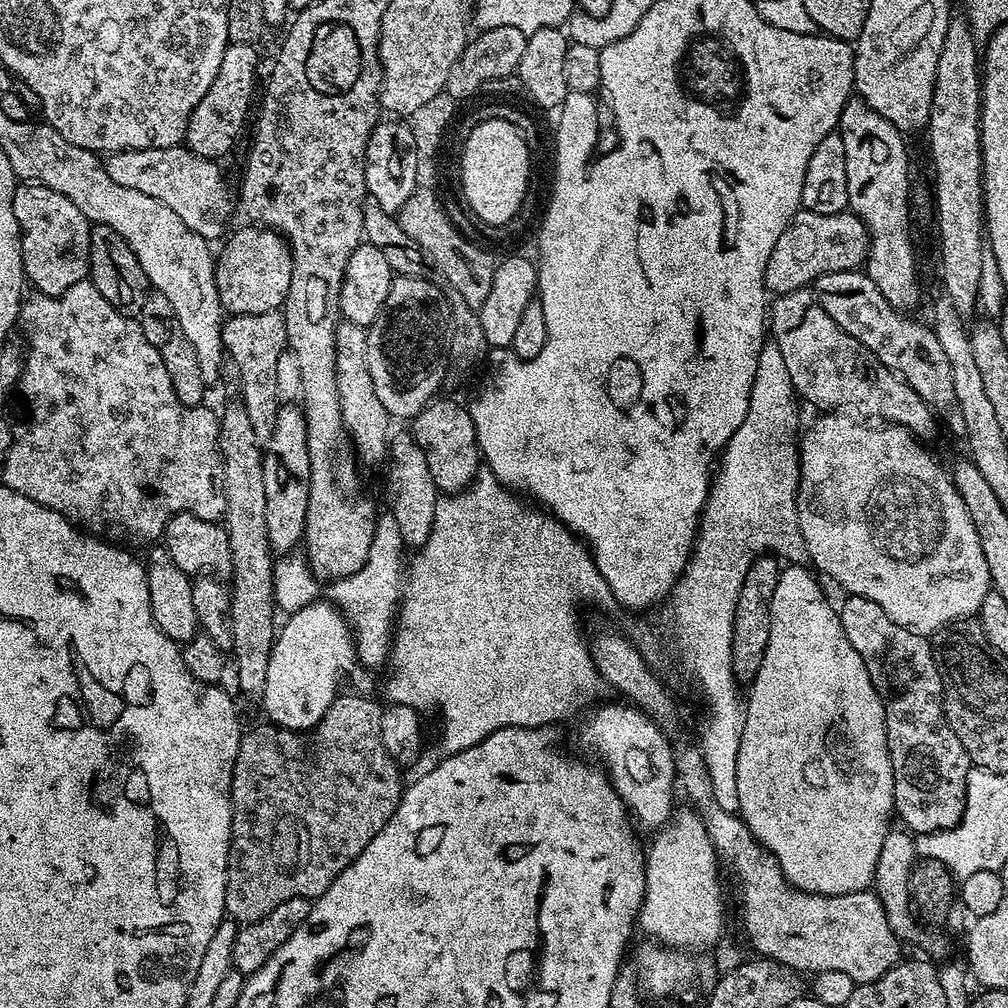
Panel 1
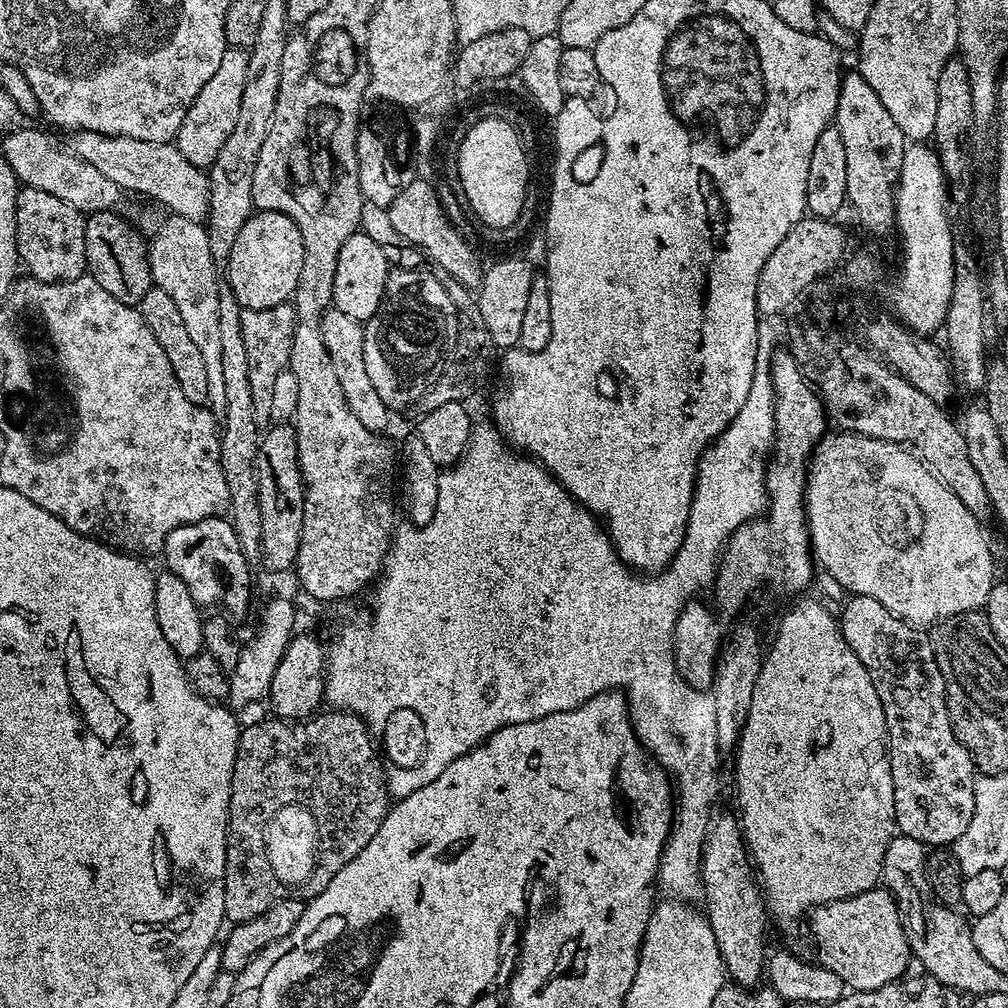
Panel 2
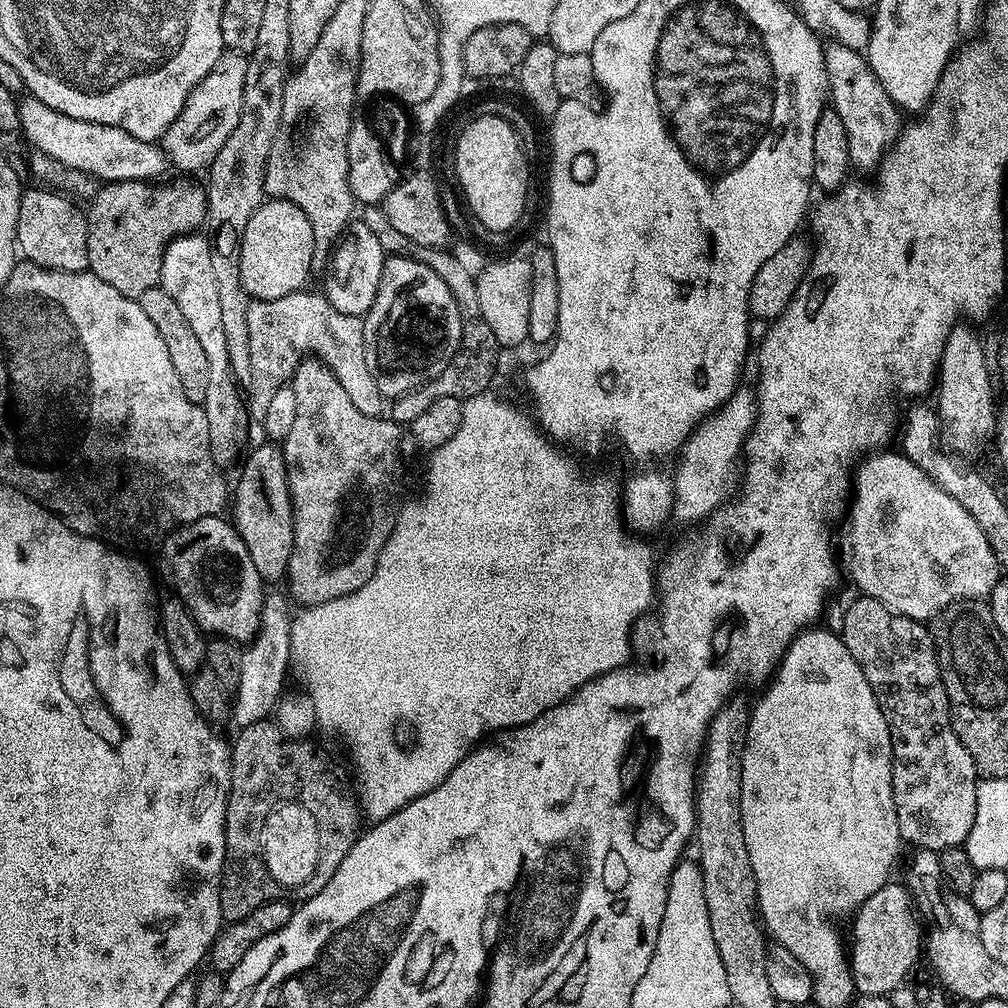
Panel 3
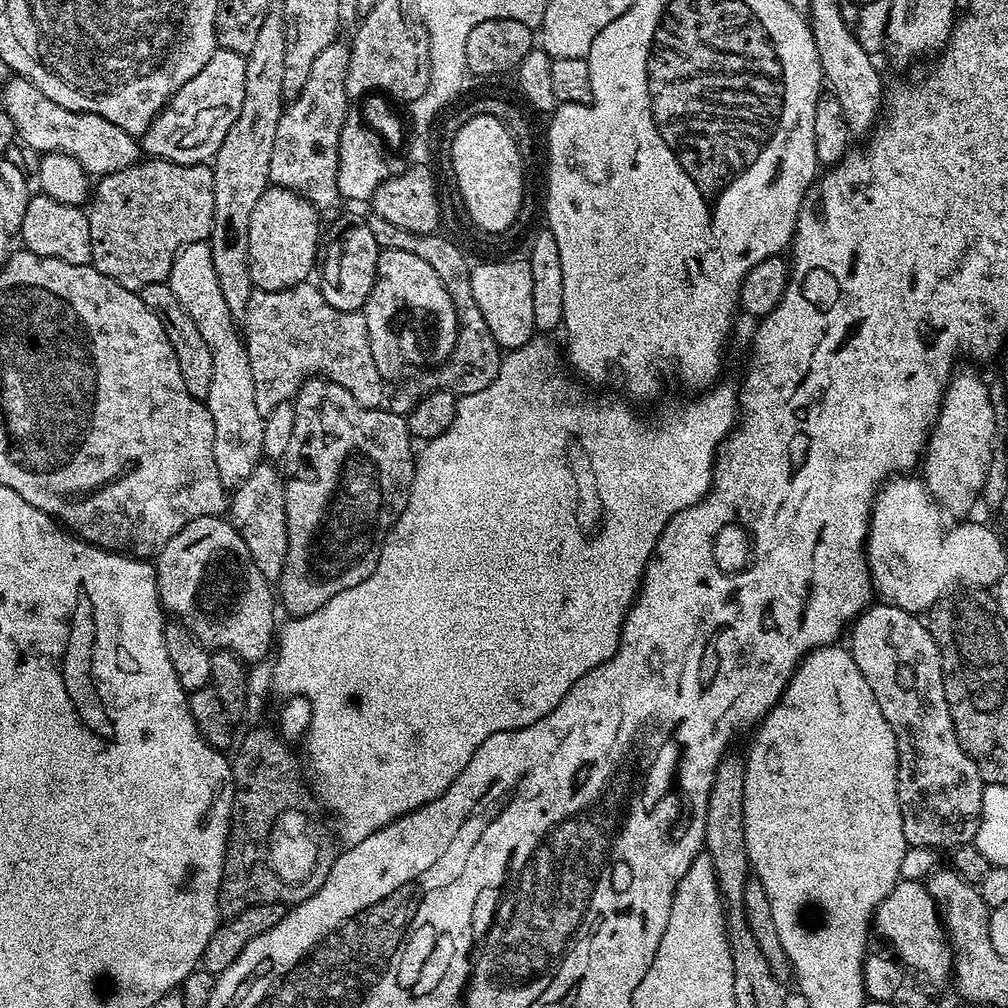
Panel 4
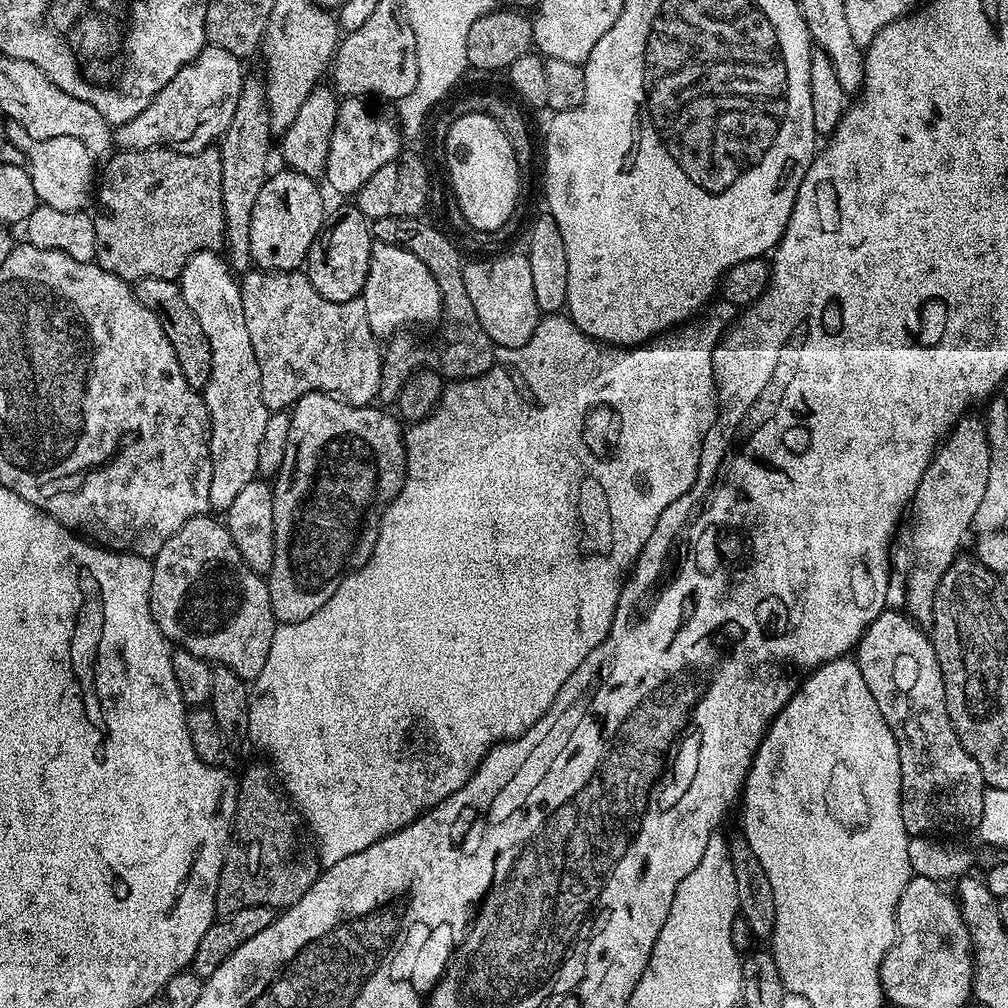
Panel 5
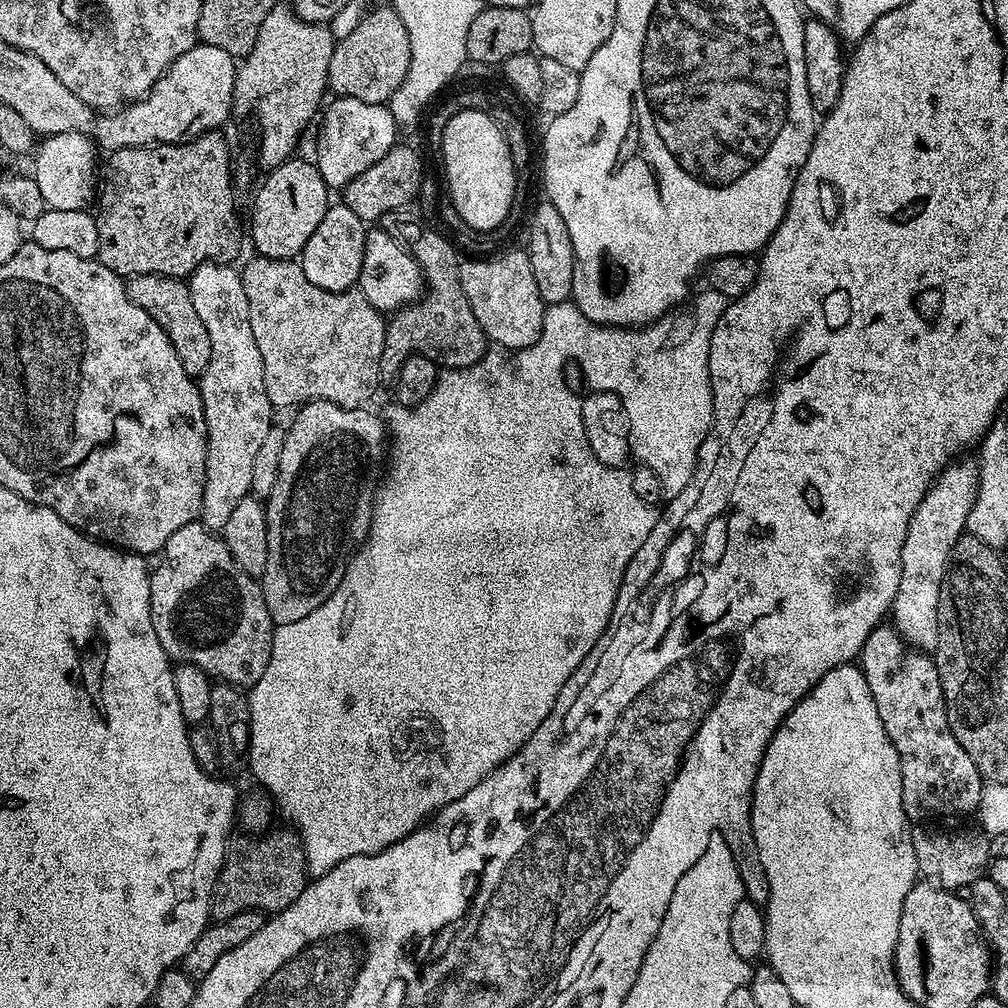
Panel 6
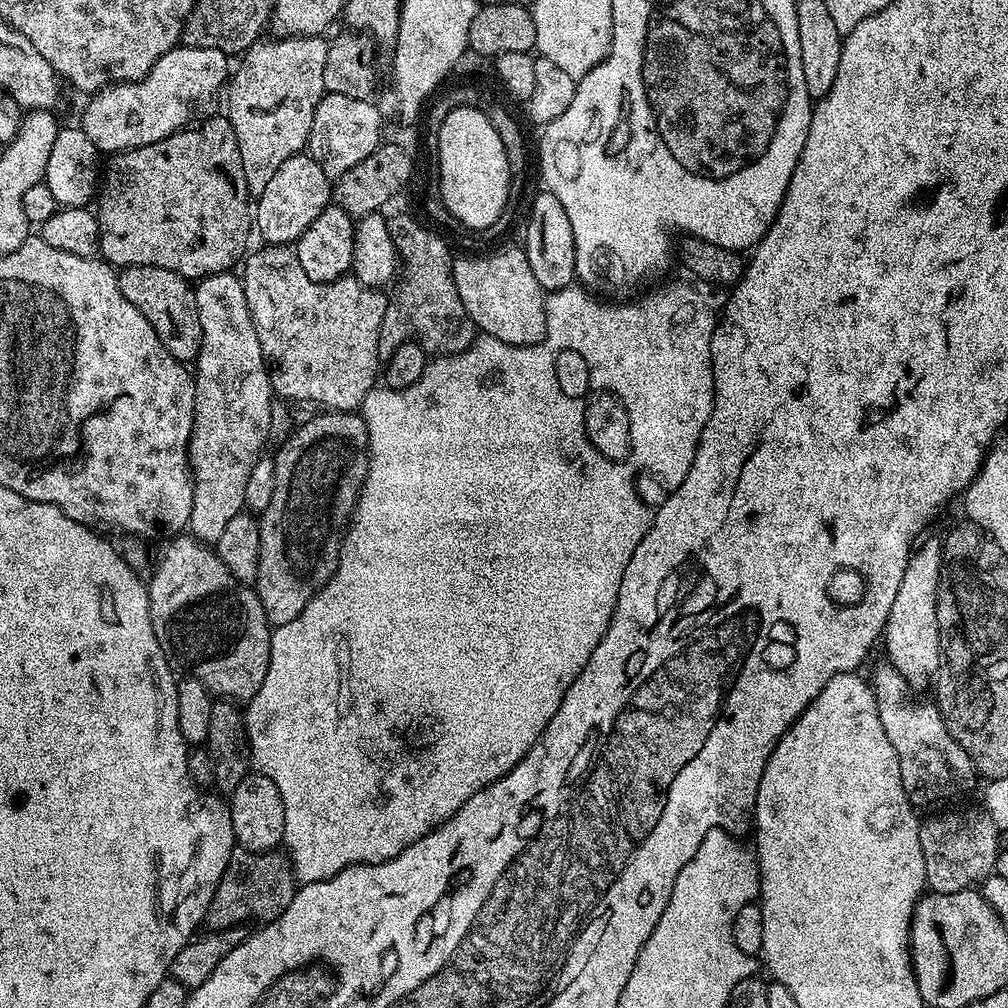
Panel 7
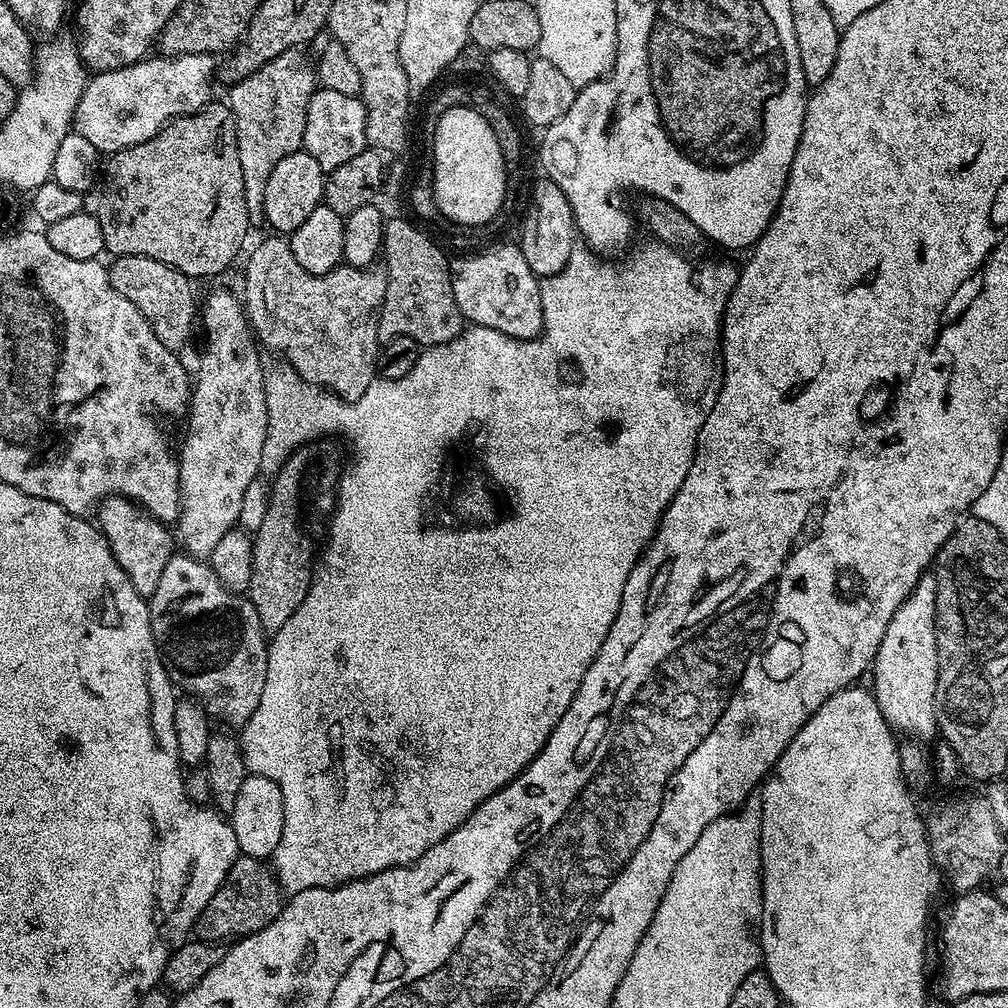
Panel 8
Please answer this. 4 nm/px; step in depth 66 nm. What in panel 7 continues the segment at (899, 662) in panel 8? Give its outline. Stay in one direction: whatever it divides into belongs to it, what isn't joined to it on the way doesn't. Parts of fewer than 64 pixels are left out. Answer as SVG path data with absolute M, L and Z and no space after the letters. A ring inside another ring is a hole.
M925 539L913 551L898 585L898 594L890 606L890 618L886 618L882 648L888 651L887 663L892 664L913 688L920 688L940 671L940 627L938 626L938 590L942 567L942 544L939 539Z

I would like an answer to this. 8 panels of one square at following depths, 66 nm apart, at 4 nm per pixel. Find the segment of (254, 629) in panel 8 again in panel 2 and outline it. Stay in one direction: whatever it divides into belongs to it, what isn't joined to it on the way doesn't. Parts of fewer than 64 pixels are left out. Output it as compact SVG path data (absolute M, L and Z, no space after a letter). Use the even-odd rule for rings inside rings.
M223 515L211 516L205 520L178 526L178 530L170 530L164 543L162 559L168 563L165 564L167 571L178 574L178 578L182 578L182 582L186 582L186 587L190 590L190 598L194 598L196 604L201 606L221 604L225 608L221 609L232 618L247 614L248 607L252 604L252 572L248 569L250 560L239 546L231 519L225 518Z

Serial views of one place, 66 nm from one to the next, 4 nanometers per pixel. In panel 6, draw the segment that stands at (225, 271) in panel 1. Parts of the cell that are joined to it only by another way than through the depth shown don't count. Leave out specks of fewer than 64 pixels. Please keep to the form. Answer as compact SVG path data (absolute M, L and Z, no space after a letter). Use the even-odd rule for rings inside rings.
M293 158L287 160L284 164L271 169L267 173L268 176L255 189L256 201L252 204L252 236L250 232L250 244L257 249L259 255L266 258L274 258L275 260L291 260L299 257L301 250L306 246L306 242L310 242L310 234L314 234L314 230L318 230L318 222L322 222L322 218L326 214L326 210L330 206L330 189L327 182L322 178L322 174L317 170L315 163L311 159L299 160Z

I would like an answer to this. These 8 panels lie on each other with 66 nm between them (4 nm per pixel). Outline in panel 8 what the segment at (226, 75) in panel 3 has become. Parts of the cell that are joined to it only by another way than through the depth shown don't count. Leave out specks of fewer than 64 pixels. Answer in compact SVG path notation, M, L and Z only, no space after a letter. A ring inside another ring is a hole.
M209 53L154 56L118 70L97 72L84 88L72 119L74 132L86 138L100 154L138 146L154 138L175 116L199 112L213 99L212 76L214 80L218 64Z

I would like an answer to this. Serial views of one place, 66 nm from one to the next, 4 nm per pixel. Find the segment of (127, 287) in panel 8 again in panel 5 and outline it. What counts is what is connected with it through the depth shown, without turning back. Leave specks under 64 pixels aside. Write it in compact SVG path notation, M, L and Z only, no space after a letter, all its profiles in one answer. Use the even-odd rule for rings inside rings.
M146 278L135 281L134 291L138 302L146 306L162 322L162 330L166 330L166 338L174 346L174 354L178 354L178 366L182 366L182 374L186 374L186 382L197 390L202 390L210 382L210 342L206 342L206 334L202 334L202 326L198 326L198 318L190 306L186 306L186 298L182 298L182 290L176 280L166 278Z

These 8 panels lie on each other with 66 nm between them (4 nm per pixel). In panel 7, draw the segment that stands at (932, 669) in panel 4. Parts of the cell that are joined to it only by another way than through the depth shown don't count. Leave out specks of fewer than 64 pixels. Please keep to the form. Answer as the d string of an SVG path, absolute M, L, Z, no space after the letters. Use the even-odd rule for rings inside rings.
M881 662L873 670L870 683L876 694L882 730L886 730L886 738L890 738L890 746L894 746L898 754L902 786L912 807L923 810L966 791L974 777L972 763L966 750L962 750L962 746L954 742L950 730L946 730L946 722L935 703L911 704L908 701L910 685L896 667L887 662Z

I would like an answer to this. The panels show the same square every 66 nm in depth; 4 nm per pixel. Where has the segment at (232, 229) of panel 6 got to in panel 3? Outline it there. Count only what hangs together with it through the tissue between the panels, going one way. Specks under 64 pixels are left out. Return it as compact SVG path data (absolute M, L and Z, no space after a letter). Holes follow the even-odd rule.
M131 180L130 182L108 182L97 191L96 195L91 197L89 208L86 208L86 219L88 222L88 233L86 234L86 250L88 251L88 268L98 278L102 278L102 282L110 282L110 286L114 286L114 290L118 290L118 294L126 294L133 298L139 298L142 294L146 294L146 290L157 287L160 282L160 271L162 270L162 258L164 252L168 248L168 243L176 239L178 236L186 236L197 231L196 228L205 223L208 214L208 197L205 189L200 188L196 184L172 184L169 188L156 188L155 183L146 180Z

